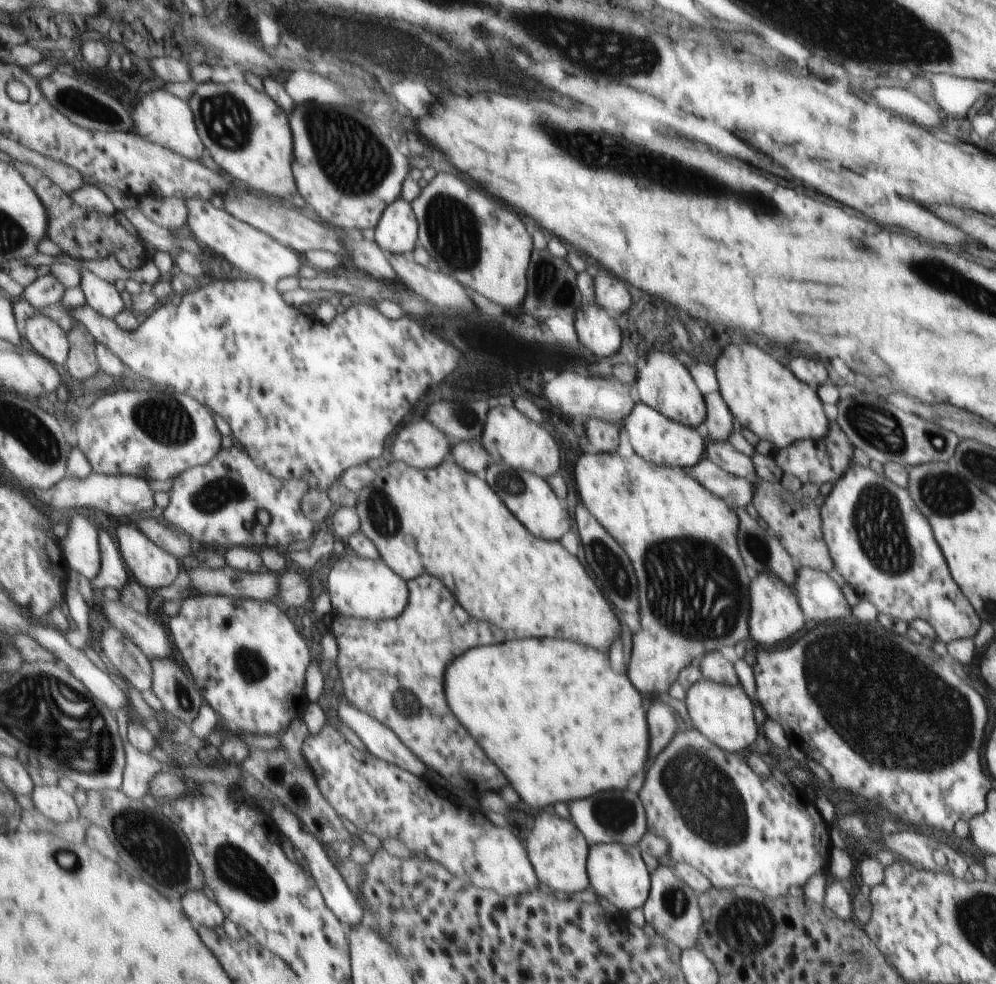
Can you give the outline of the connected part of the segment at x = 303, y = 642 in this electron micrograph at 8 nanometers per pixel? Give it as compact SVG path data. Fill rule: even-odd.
M223 595L189 597L180 602L178 613L169 618L168 625L173 646L193 675L205 703L233 728L249 734L279 736L307 710L312 698L306 692L305 676L313 656L307 639L275 600L234 599Z

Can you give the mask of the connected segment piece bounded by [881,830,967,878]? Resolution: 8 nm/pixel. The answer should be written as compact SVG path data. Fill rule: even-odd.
M903 830L891 836L883 836L881 841L891 852L929 872L953 872L953 876L957 878L963 878L967 872L965 860L955 850L949 850L949 846L933 840L931 836Z

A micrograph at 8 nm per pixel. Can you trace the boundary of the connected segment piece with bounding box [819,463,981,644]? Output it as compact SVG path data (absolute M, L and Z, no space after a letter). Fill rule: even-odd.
M855 463L839 480L819 506L821 530L824 543L831 557L833 570L853 587L859 598L867 599L878 612L899 618L903 622L920 618L925 620L937 638L947 644L952 640L973 638L979 628L979 618L971 604L959 592L951 580L945 560L931 536L931 528L925 517L917 510L903 488L895 486L883 474Z

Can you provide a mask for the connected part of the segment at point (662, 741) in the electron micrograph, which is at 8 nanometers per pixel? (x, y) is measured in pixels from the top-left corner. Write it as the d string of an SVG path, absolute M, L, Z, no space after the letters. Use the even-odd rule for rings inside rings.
M655 701L647 710L647 732L649 732L649 748L647 748L647 764L671 740L677 729L678 717L667 704Z

